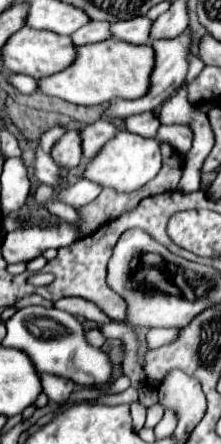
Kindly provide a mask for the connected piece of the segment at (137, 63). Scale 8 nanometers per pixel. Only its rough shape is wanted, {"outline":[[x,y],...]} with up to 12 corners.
{"outline":[[114,38],[78,46],[38,90],[82,106],[148,94],[156,54]]}

